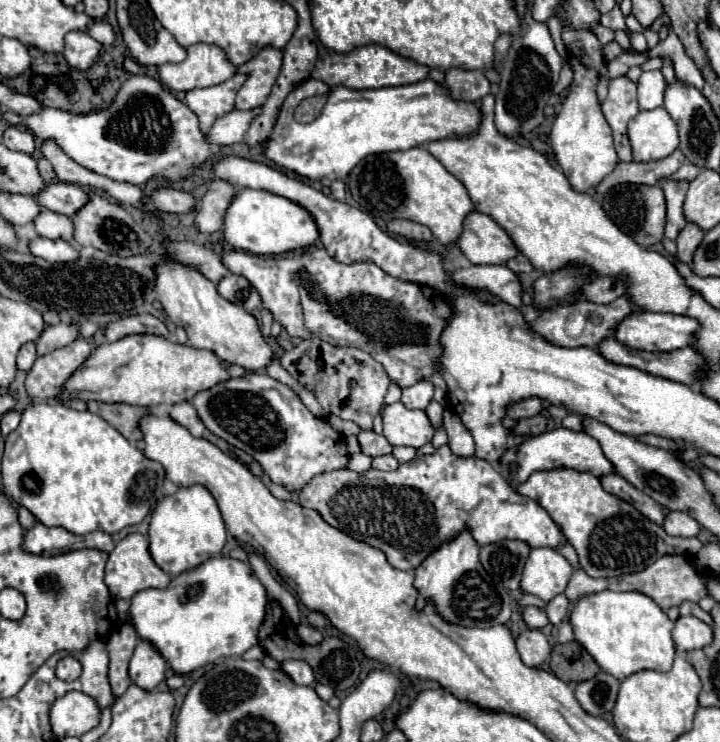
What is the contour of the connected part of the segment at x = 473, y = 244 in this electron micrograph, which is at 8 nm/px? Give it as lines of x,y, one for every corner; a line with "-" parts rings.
472,212
466,218
458,248
472,264
506,264
520,252
508,232
480,212

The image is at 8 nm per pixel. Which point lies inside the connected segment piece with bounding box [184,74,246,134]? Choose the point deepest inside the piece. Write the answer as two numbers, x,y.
207,103

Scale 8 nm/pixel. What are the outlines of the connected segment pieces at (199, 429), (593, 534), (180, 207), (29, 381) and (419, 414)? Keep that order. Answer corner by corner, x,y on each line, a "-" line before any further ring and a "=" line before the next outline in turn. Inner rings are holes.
190,402
174,404
172,410
170,410
170,418
174,422
182,424
192,436
204,436
204,432
206,432
206,426
198,418
198,412
196,412
196,408
=
572,468
542,470
534,472
516,490
522,496
534,498
552,516
552,520
562,528
566,540
574,546
582,570
594,578
640,572
664,554
694,556
702,548
698,538
676,538
666,534
662,526
648,520
632,504
608,494
602,488
600,478
590,472
578,472
=
160,188
152,194
152,204
162,212
186,214
196,208
198,200
190,192
182,192
182,190
174,190
174,188
=
78,338
66,348
58,348
46,356
38,356
26,378
26,390
34,398
50,400
60,394
66,378
90,356
90,346
=
402,402
384,406
384,436
392,446
420,448
432,442
434,426
430,424
424,410
408,410

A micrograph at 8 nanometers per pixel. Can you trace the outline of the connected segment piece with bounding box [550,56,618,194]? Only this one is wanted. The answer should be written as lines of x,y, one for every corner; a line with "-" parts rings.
568,58
572,70
574,70
574,82
570,88
568,98
562,104
562,110
558,112
552,132
550,132
550,146
554,150
556,162
560,164
564,176
578,188
578,192
590,192
596,194
594,188
604,180
606,174
614,170
618,164
618,156
612,144
612,130
606,122
606,118
600,112
600,104
596,100
596,84
598,74
586,66
580,64
578,58

